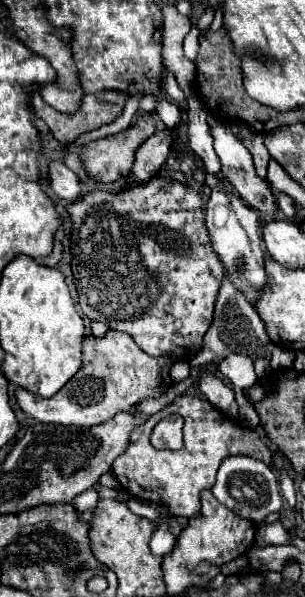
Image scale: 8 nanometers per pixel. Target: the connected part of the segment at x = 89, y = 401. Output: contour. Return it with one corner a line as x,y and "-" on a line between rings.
108,331
106,339
84,339
84,363
82,369
60,389
54,397
44,399
28,393
26,389
16,389
16,401
20,409
42,423
56,425
80,425
92,427
112,419
120,411
132,411
134,405
148,397
162,395
162,369
164,369
164,389
172,385
170,379
170,357
150,357
138,345
134,345
132,337
120,331

